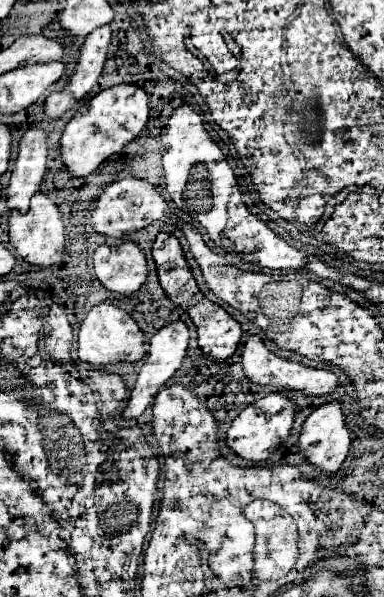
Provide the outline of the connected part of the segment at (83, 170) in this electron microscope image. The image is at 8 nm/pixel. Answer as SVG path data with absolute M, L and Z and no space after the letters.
M117 84L87 100L65 126L61 136L61 158L73 176L91 174L103 160L117 154L139 136L149 118L149 96L139 84Z

